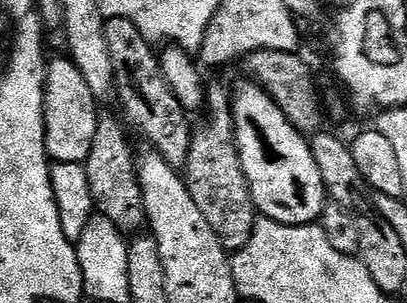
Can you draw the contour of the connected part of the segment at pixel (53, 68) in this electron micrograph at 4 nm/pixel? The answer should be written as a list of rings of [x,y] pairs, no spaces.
[[[54,56],[49,59],[46,68],[46,91],[44,92],[44,124],[46,125],[46,152],[54,162],[85,163],[92,152],[92,140],[96,136],[96,128],[100,121],[98,114],[99,99],[94,97],[92,88],[80,76],[80,68],[71,62],[69,57]]]

